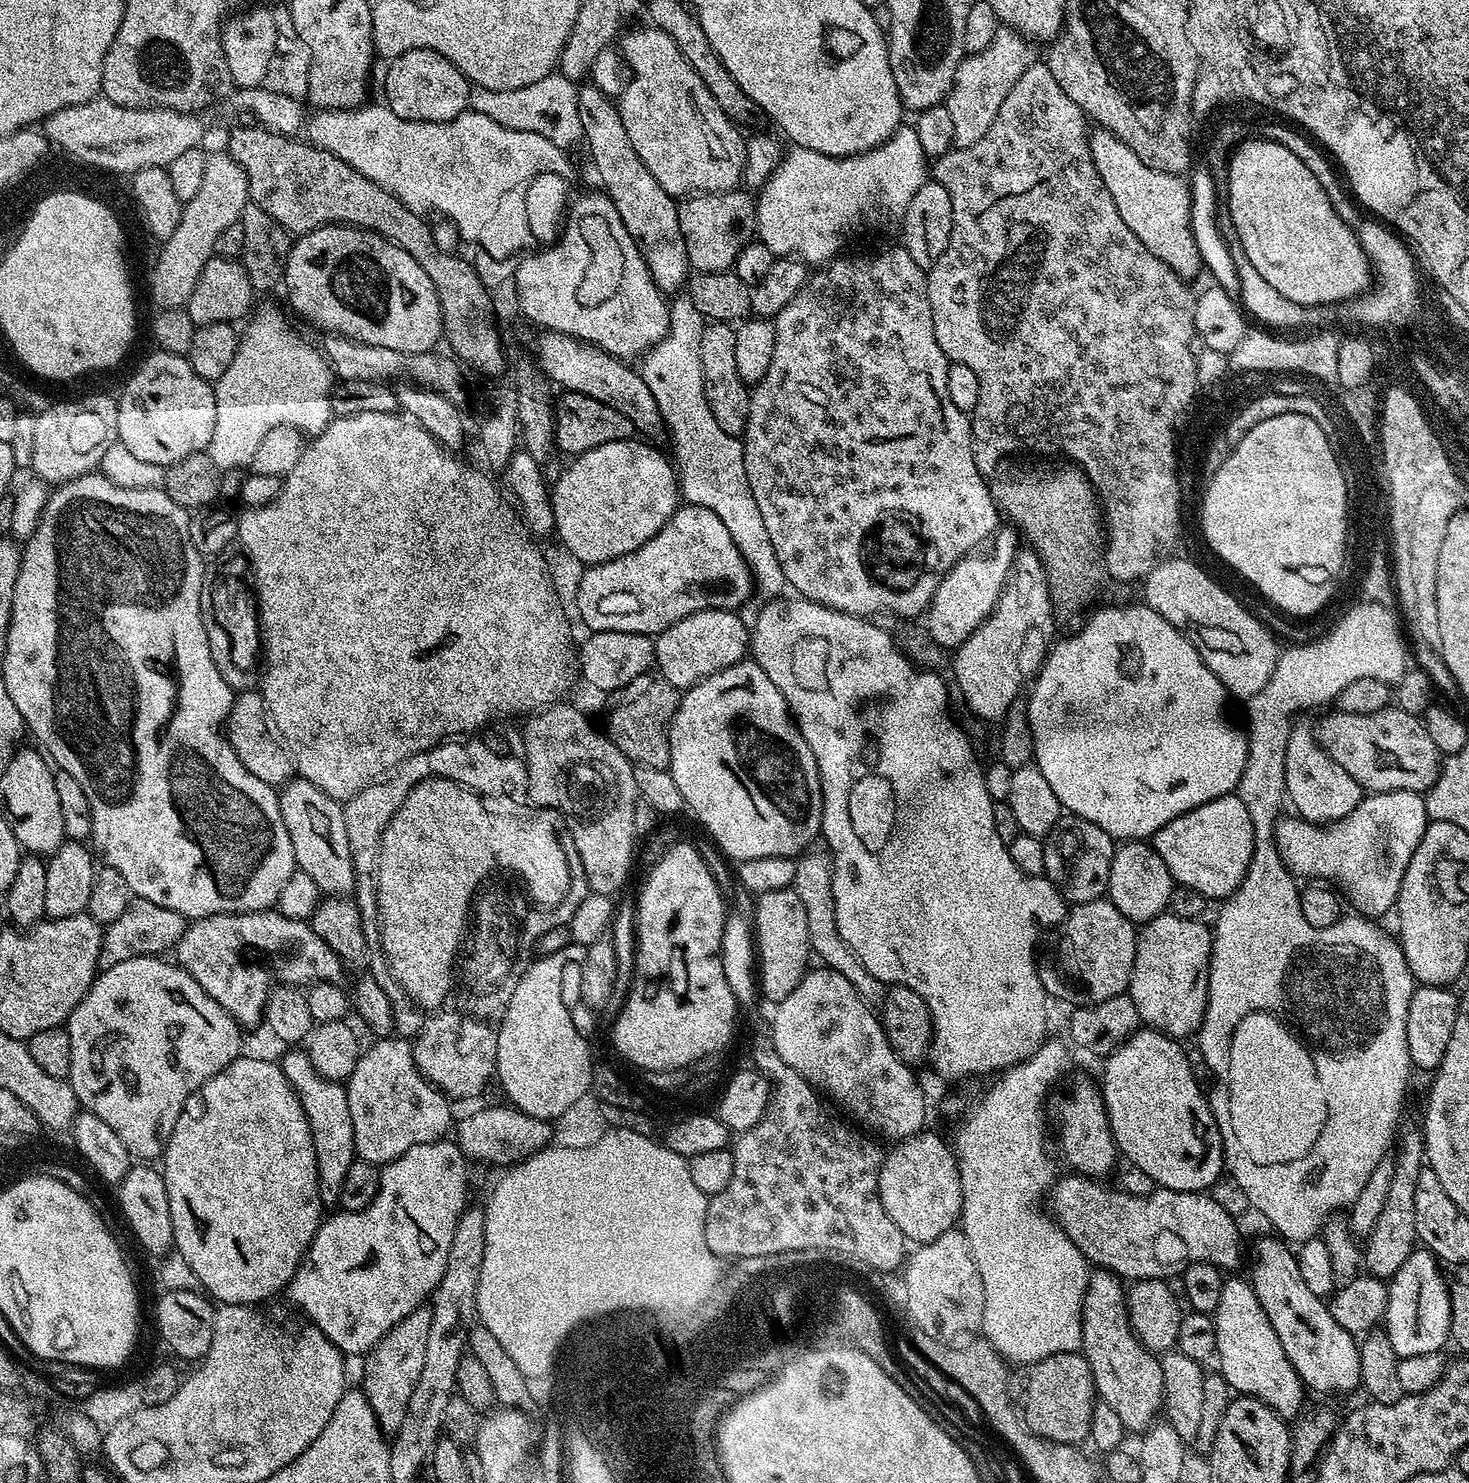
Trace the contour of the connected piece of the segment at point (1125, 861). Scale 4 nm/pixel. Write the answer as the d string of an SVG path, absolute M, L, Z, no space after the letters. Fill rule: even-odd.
M1124 842L1117 847L1106 896L1133 924L1143 926L1154 917L1165 915L1173 887L1172 872L1151 843Z

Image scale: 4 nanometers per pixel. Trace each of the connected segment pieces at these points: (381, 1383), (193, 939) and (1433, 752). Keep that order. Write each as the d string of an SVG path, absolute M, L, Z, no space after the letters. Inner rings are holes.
M431 1307L415 1308L398 1326L394 1326L372 1347L372 1351L363 1357L364 1397L370 1402L385 1433L395 1434L402 1426L406 1414L406 1405L410 1403L410 1394L414 1394L414 1385L418 1383L418 1374L422 1374L422 1362L426 1358L426 1337L430 1334Z
M278 910L267 912L223 912L217 916L204 916L200 920L193 920L189 923L188 929L182 934L182 938L176 943L174 949L175 963L185 968L230 1014L235 1018L236 1023L245 1029L252 1028L256 1023L260 1024L264 1019L264 1007L268 1004L268 995L277 986L311 986L318 983L340 984L340 975L346 971L338 954L314 934L311 923L306 920L295 920L286 918Z
M1395 705L1372 714L1354 715L1333 710L1317 723L1316 729L1317 740L1334 762L1369 793L1410 790L1424 794L1440 777L1442 753L1434 746L1430 734L1426 734L1423 719L1406 714L1406 710Z

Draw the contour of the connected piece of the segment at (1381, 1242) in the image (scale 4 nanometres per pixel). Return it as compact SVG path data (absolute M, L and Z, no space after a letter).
M1419 1127L1408 1128L1399 1133L1398 1147L1394 1152L1392 1165L1394 1166L1394 1178L1390 1178L1390 1191L1382 1209L1382 1215L1374 1225L1374 1230L1366 1237L1363 1245L1364 1268L1367 1275L1376 1276L1385 1282L1398 1274L1402 1262L1410 1258L1410 1254L1418 1247L1416 1235L1416 1223L1414 1222L1414 1186L1418 1182L1420 1169L1425 1167L1426 1157L1424 1155L1424 1133Z

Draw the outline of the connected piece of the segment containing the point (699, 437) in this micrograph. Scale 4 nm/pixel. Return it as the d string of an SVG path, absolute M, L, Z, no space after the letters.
M686 294L675 297L670 304L668 332L649 348L642 357L638 371L641 378L650 386L650 394L654 394L654 402L664 419L667 435L672 435L672 444L676 447L674 464L678 469L678 492L687 503L706 506L706 510L714 510L718 518L722 518L722 526L730 530L730 538L744 555L748 568L754 577L754 588L764 598L776 598L785 591L786 581L782 574L782 566L774 554L774 546L770 546L770 534L766 534L766 526L762 522L762 514L758 514L758 506L748 489L744 473L744 446L737 437L726 434L722 426L718 426L714 414L710 414L710 406L706 402L706 390L702 382L702 330L706 323L703 314L694 306L694 302Z

